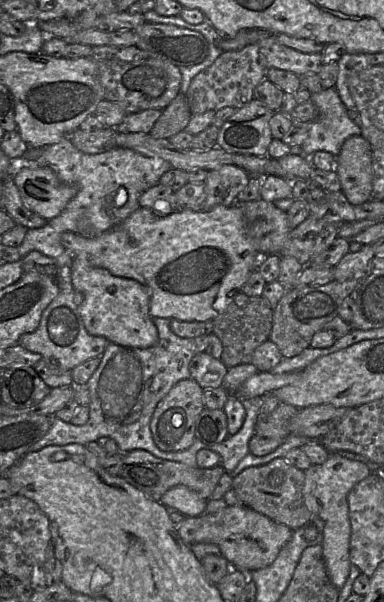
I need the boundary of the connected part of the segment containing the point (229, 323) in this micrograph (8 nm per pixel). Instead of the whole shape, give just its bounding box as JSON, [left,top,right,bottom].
[213,292,274,368]

